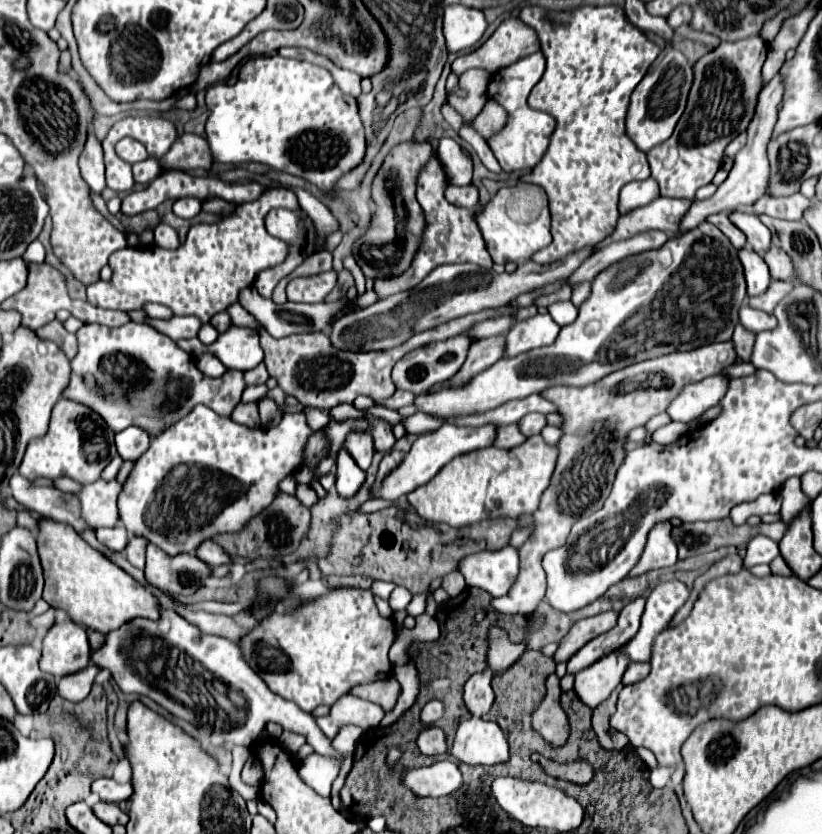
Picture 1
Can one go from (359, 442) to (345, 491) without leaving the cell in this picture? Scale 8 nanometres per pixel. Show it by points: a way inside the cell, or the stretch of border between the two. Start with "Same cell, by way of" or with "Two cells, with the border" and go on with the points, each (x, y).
Two cells, with the border (345, 448), (346, 451), (350, 453), (350, 455), (354, 458), (354, 461), (356, 461), (358, 467), (365, 472)

